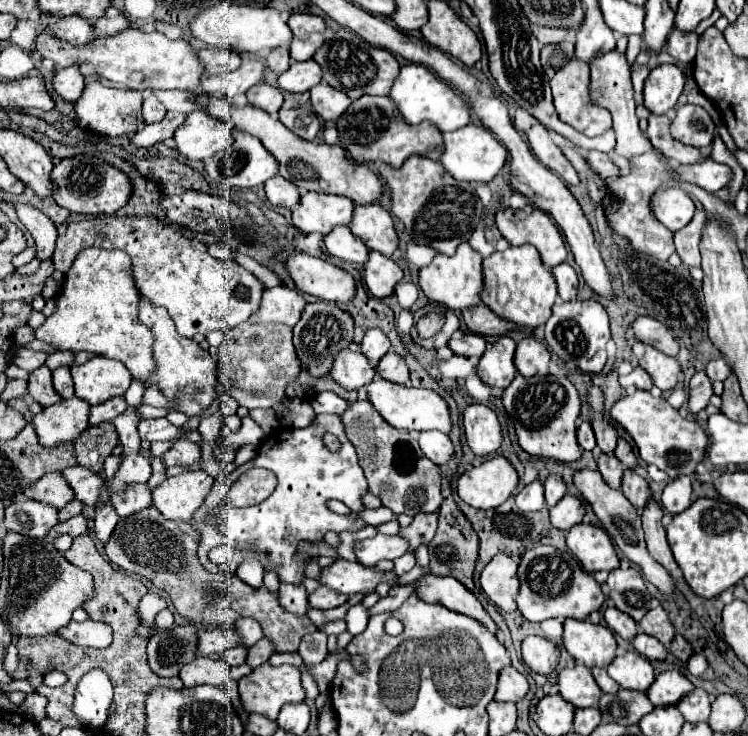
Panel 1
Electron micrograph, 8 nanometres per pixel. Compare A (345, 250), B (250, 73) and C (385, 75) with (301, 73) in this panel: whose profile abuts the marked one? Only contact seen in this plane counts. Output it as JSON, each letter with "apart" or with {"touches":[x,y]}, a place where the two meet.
{"A":"apart","B":"apart","C":{"touches":[320,68]}}

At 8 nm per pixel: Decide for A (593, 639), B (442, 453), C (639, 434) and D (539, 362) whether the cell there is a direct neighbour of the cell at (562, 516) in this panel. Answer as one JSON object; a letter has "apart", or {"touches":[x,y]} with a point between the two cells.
{"A":"apart","B":"apart","C":"apart","D":"apart"}

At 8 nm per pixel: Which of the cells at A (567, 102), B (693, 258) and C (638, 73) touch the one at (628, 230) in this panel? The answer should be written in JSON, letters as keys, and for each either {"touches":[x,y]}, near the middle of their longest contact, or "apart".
{"A":{"touches":[594,101]},"B":{"touches":[673,242]},"C":{"touches":[632,90]}}

